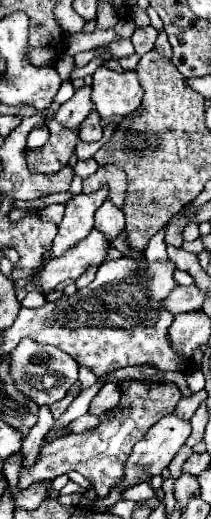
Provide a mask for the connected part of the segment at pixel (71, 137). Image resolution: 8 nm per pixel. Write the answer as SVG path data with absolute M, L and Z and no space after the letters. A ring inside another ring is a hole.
M56 119L48 121L48 131L50 137L44 147L26 149L28 169L32 173L44 173L44 175L58 173L64 165L68 165L68 159L78 143L78 135L74 131L68 131L66 127L60 127Z

